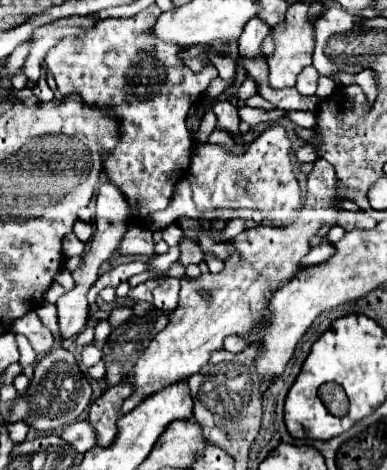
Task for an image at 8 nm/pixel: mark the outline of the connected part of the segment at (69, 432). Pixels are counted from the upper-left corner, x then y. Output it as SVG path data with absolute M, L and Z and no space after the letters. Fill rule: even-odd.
M88 422L70 424L70 426L66 426L62 430L60 436L62 436L62 440L66 444L70 444L80 454L84 454L90 448L94 448L94 430L90 430L90 424Z

